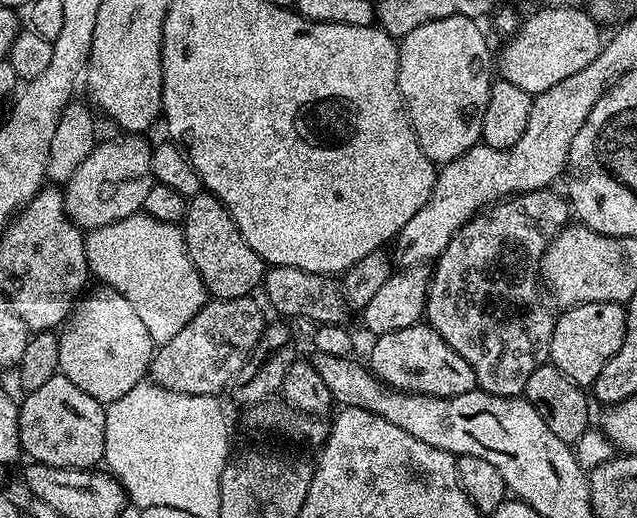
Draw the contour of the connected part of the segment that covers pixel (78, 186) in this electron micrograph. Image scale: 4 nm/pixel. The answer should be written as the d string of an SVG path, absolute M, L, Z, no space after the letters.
M119 135L116 141L100 140L96 144L92 153L88 155L77 171L65 182L63 189L63 202L65 211L74 225L79 226L84 231L100 229L106 225L112 225L125 218L140 212L145 203L145 195L149 195L149 187L157 184L151 166L152 142L147 142L148 138L143 135Z

